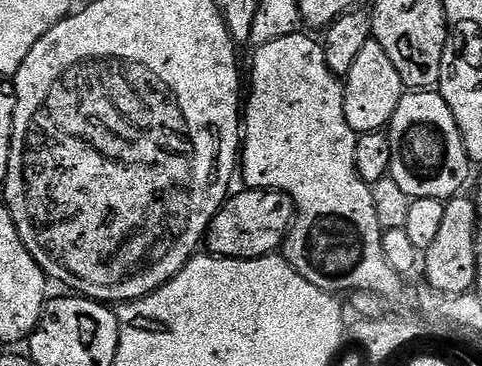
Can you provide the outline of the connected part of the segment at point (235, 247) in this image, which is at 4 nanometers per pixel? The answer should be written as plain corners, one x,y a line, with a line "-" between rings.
244,188
242,192
228,196
209,223
205,238
206,252
212,257
232,257
238,261
278,254
295,223
295,204
290,195
277,189

